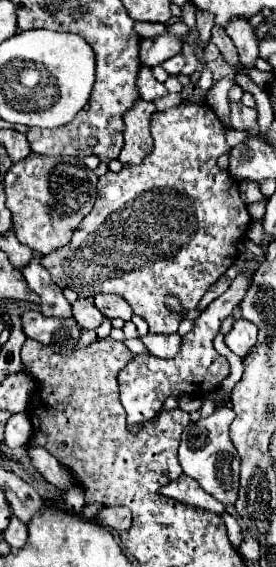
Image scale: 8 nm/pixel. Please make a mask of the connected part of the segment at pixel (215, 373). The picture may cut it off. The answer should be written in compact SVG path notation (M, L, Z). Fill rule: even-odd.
M255 260L245 262L241 274L237 274L237 278L231 282L229 290L223 296L219 296L215 302L211 302L211 306L205 312L201 312L199 318L195 318L195 326L189 334L185 334L181 338L181 350L175 358L161 360L151 354L137 354L119 372L117 380L119 380L119 390L121 390L121 404L127 412L127 424L141 424L141 422L151 420L153 416L157 416L161 412L161 408L169 396L175 396L175 398L179 398L183 394L203 396L221 386L221 382L229 374L229 362L225 356L221 356L213 348L213 338L217 336L221 322L243 300L249 284L253 282L253 274L257 272L257 268L259 268L259 262L255 262Z

